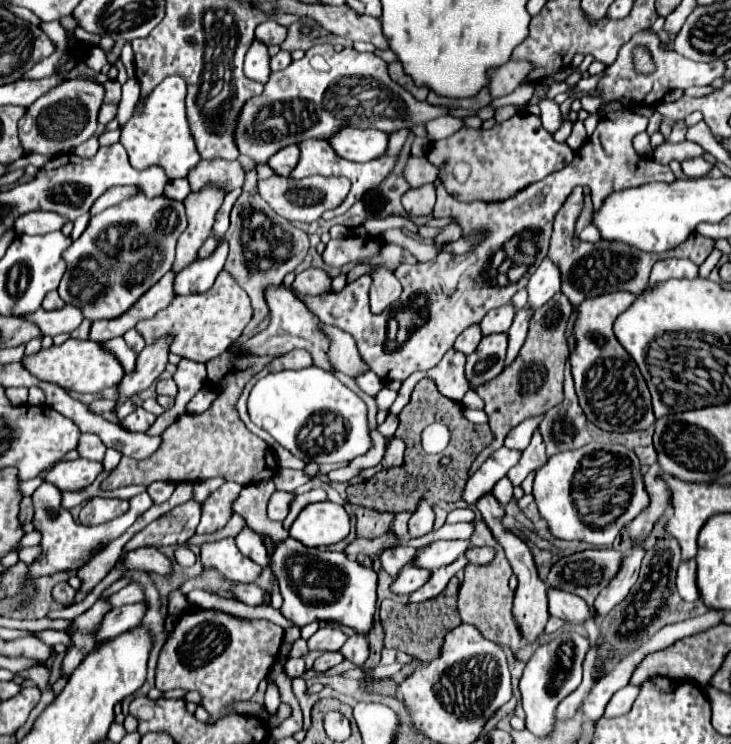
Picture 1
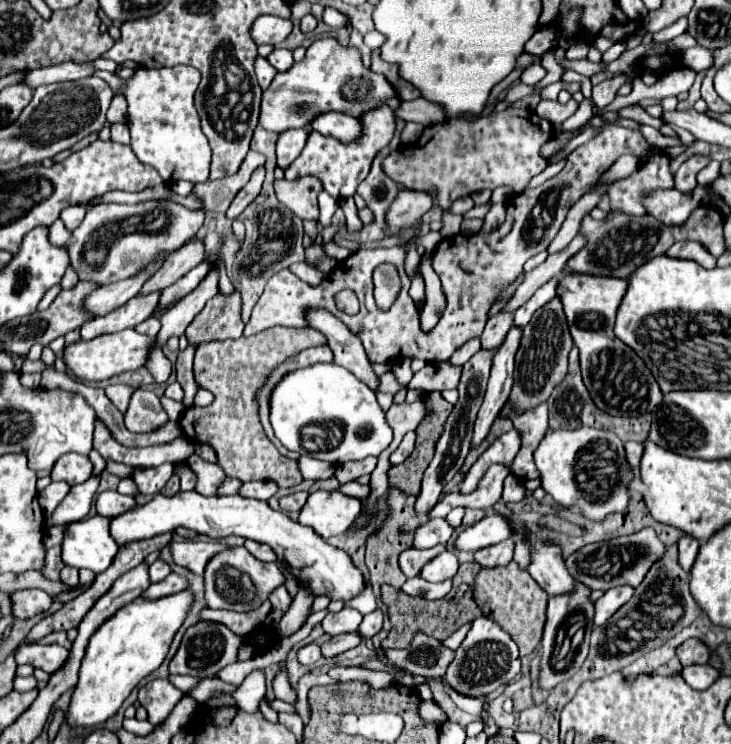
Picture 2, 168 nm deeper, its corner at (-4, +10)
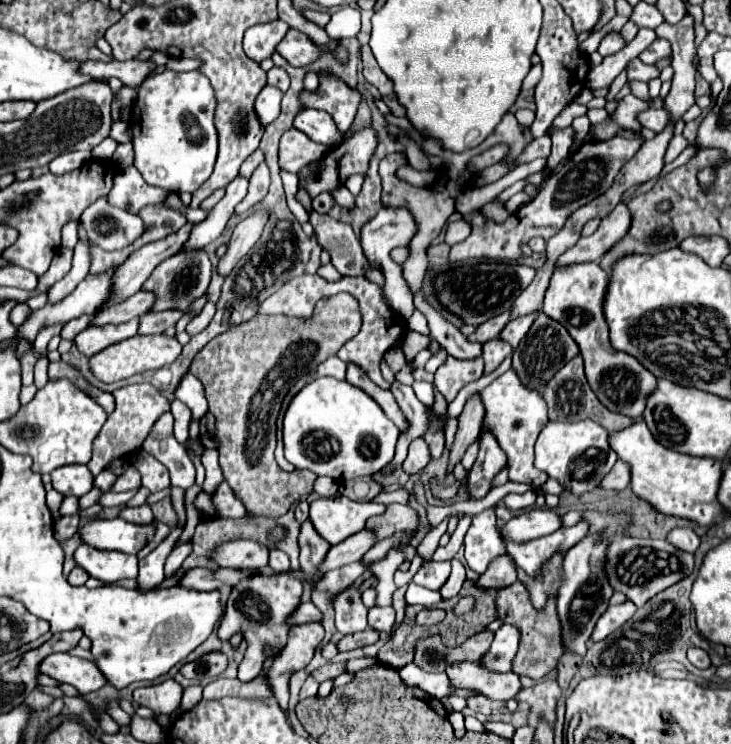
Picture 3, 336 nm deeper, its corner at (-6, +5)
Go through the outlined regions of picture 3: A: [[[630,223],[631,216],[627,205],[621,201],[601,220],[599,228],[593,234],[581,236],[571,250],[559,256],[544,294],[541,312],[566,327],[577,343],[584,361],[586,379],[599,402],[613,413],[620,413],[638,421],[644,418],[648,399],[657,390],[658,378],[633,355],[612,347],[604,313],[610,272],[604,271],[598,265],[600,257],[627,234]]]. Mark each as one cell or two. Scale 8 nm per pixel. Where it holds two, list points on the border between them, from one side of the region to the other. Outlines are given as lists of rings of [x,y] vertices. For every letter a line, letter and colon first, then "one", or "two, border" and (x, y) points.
A: two, border (597, 262), (578, 262), (556, 267)

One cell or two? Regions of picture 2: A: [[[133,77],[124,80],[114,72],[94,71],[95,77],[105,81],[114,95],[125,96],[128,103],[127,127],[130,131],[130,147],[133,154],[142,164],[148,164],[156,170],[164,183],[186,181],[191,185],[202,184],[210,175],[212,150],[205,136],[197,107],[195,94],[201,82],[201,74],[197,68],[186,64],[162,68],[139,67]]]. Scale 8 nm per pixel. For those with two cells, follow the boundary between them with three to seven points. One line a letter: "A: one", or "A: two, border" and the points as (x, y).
A: one

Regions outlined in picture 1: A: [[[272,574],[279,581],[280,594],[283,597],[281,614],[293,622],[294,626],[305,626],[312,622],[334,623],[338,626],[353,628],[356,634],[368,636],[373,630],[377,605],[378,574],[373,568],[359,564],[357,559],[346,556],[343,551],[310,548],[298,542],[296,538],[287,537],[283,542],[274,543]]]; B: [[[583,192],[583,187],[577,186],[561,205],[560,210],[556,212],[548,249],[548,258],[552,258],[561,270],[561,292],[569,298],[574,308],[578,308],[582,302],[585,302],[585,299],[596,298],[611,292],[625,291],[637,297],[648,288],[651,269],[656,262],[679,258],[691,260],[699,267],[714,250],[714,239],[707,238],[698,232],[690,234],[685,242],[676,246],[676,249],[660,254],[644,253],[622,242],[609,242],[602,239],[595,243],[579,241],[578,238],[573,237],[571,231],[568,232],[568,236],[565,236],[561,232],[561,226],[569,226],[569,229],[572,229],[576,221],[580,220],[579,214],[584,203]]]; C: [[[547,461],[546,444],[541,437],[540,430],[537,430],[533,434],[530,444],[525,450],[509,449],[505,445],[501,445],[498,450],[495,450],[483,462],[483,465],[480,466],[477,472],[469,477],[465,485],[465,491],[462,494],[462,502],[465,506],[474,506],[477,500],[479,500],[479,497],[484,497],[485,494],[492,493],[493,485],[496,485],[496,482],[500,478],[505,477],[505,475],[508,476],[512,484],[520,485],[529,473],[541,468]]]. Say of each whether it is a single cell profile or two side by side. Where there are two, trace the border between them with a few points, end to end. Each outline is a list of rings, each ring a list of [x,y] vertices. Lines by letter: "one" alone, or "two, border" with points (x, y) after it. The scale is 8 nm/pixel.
A: one
B: one
C: two, border (522, 450), (518, 460), (505, 474)

